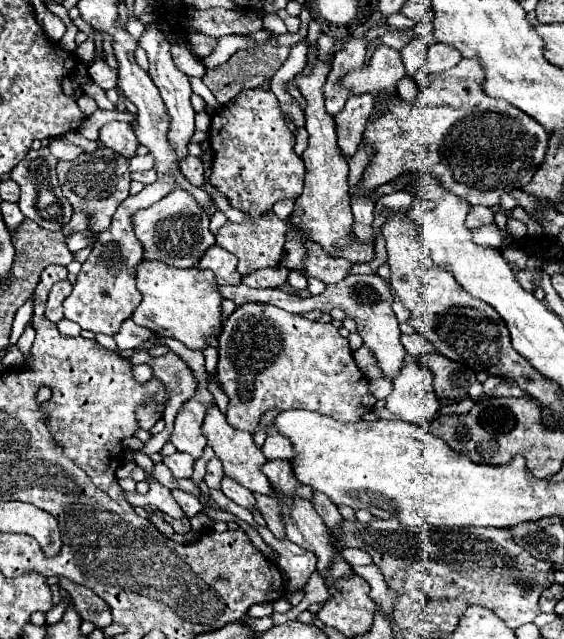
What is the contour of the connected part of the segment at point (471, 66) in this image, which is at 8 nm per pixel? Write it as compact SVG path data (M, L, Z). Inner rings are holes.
M462 59L450 71L432 75L430 87L420 91L420 97L414 105L398 97L396 101L392 101L392 97L386 97L386 109L382 109L382 115L368 121L366 131L362 135L360 145L374 149L374 155L366 165L362 179L358 181L358 195L372 191L402 173L422 171L430 171L430 175L434 175L442 183L442 187L446 187L446 191L452 191L454 195L466 199L470 205L492 207L498 205L500 195L512 189L522 189L532 179L544 159L548 143L546 129L538 127L534 119L530 119L526 113L518 111L510 103L488 97L482 91L482 81L484 71L480 63L474 59Z

